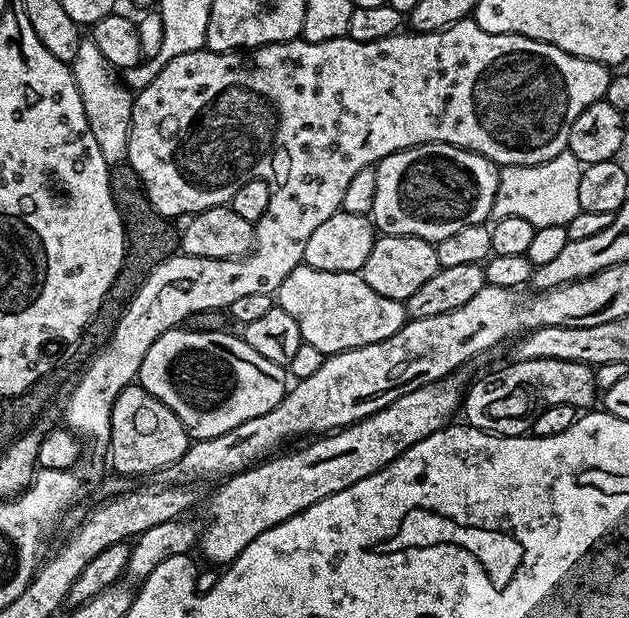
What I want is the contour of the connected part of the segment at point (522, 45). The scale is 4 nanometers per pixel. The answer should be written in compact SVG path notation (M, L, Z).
M469 17L450 25L441 31L434 33L422 33L411 29L401 30L390 37L382 37L382 41L354 41L347 37L335 39L334 41L306 41L305 39L291 39L281 43L271 43L265 47L253 47L243 53L238 51L195 51L186 53L182 57L174 57L146 85L146 89L135 92L132 100L132 124L130 125L130 141L128 142L128 154L126 161L138 173L142 181L144 191L148 195L150 205L159 215L173 217L172 215L184 215L191 217L198 211L205 211L207 207L222 207L231 204L234 193L242 189L242 185L251 179L261 179L268 183L270 189L270 205L266 213L254 224L254 242L251 251L242 259L211 259L210 257L190 257L183 253L173 253L167 259L163 259L148 276L144 278L144 284L134 293L132 300L126 305L122 317L116 323L112 335L103 344L104 348L88 363L88 368L80 375L80 380L72 387L68 400L64 403L64 419L67 430L81 440L97 439L100 445L107 444L110 437L110 421L112 420L112 409L118 393L122 393L124 387L129 387L137 382L141 357L150 349L150 345L162 333L174 330L175 327L187 324L188 315L200 315L203 311L220 311L230 309L234 301L242 297L250 297L254 293L266 293L275 296L276 291L290 277L295 267L301 266L306 253L306 241L310 241L314 229L322 225L322 221L329 219L332 214L340 210L342 197L346 188L350 186L350 180L362 173L362 169L372 167L380 160L390 157L390 153L398 153L402 149L417 147L423 143L445 143L461 147L467 151L478 153L486 157L491 163L500 167L513 167L514 165L538 165L542 161L550 161L550 157L558 157L568 146L568 134L570 125L578 121L578 113L590 105L601 102L606 93L606 85L610 85L613 72L609 64L590 61L582 57L574 57L546 41L534 41L521 35L495 35L486 33L476 23L475 18Z

